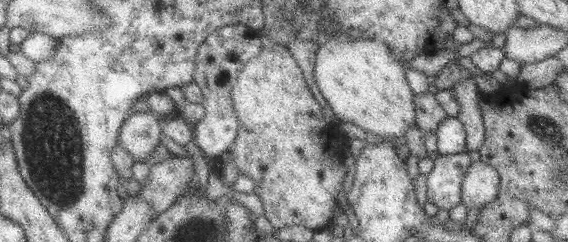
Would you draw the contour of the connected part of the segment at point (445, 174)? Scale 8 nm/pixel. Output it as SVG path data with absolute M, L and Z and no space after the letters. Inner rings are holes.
M468 152L440 155L427 175L428 200L439 207L442 215L462 203L462 188L472 162Z

